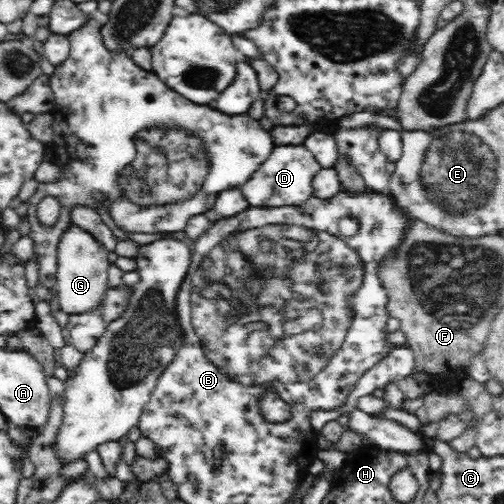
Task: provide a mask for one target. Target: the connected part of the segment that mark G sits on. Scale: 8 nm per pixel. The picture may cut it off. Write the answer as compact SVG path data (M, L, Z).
M72 224L62 234L57 250L57 271L53 290L58 294L62 312L82 316L97 310L104 302L108 287L109 252L91 235Z

